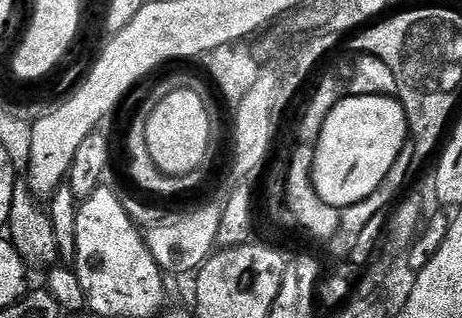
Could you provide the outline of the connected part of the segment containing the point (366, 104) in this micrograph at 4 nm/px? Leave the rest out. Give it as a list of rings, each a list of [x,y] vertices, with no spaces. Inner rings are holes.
[[[345,95],[330,110],[326,122],[322,126],[320,136],[314,142],[316,153],[310,156],[312,162],[312,185],[314,190],[332,208],[341,210],[349,208],[351,204],[357,204],[366,199],[378,186],[382,186],[382,178],[390,174],[390,166],[401,163],[406,145],[409,143],[408,119],[404,108],[400,105],[395,95],[387,96],[353,96]]]

